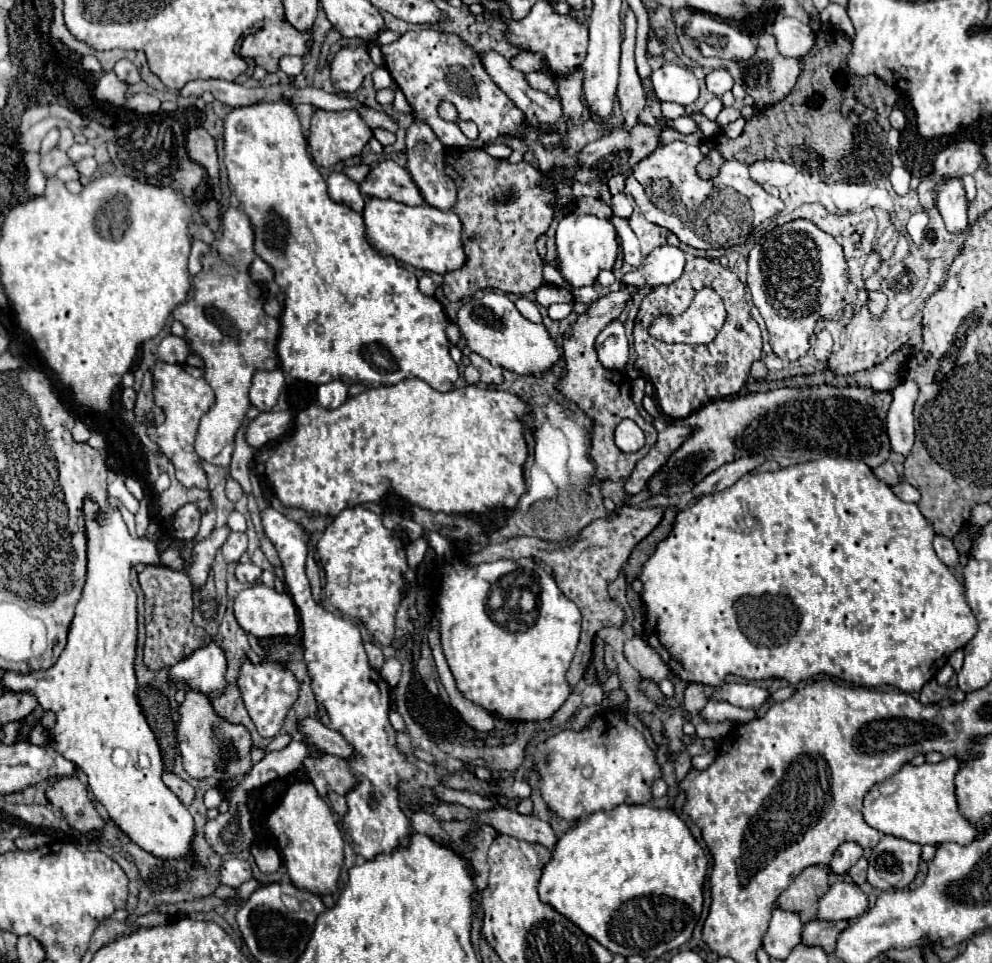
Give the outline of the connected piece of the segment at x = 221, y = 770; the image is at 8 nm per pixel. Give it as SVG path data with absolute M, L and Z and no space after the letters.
M188 690L186 700L180 704L180 724L178 724L178 748L182 754L184 770L192 778L214 778L218 782L226 782L236 776L244 776L250 762L250 734L244 726L230 724L216 716L212 704L200 692Z

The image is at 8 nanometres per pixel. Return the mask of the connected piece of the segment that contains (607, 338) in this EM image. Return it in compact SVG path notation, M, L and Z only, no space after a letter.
M610 322L596 338L596 352L598 352L598 362L608 368L608 370L624 370L628 362L628 338L624 332L622 322Z

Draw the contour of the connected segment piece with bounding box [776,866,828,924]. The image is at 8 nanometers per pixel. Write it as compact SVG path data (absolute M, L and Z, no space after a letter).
M810 866L802 870L794 882L778 896L776 908L794 912L800 916L802 924L814 920L816 908L818 908L818 898L822 892L828 888L828 870L820 866Z

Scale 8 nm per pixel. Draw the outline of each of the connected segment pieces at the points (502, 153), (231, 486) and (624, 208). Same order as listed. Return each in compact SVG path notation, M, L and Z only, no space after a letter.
M494 142L494 144L488 144L486 146L486 152L490 152L490 156L498 156L498 158L508 158L512 154L512 148L504 142Z
M230 478L230 480L226 482L226 498L228 498L230 502L238 502L238 500L242 498L242 494L244 494L244 490L240 488L240 484Z
M614 194L612 196L612 212L616 216L622 216L622 218L628 218L632 214L632 204L628 202L626 194Z

